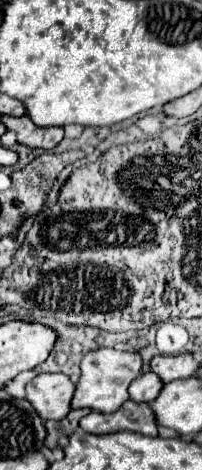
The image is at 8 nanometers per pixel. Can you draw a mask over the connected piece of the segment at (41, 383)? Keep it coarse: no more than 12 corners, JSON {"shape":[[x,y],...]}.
{"shape":[[39,374],[27,400],[43,420],[71,412],[75,384],[65,374]]}

